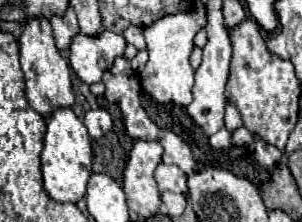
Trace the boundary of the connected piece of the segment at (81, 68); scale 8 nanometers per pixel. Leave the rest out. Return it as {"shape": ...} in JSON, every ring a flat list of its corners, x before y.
{"shape":[[79,32,71,40,69,64,85,84,95,84,101,82,113,60,123,56,125,46,127,42,121,34,113,36,113,32,99,32,95,36,85,36]]}

